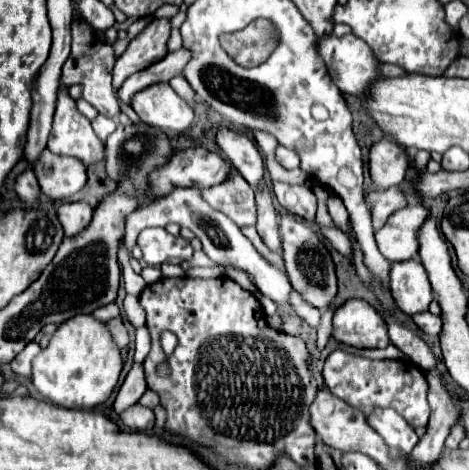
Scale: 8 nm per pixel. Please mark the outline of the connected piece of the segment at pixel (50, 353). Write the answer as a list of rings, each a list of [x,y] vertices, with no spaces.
[[[76,315],[56,329],[50,345],[36,357],[32,383],[46,401],[58,407],[92,409],[110,397],[120,371],[120,349],[116,349],[106,325],[92,315]]]

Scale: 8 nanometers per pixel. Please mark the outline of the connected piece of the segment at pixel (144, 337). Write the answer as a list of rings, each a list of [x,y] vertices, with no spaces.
[[[140,327],[136,331],[136,337],[134,337],[134,363],[142,363],[150,351],[150,337],[148,337],[148,329],[146,327]]]

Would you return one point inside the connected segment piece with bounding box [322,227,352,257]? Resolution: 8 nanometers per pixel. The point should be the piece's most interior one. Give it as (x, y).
(338, 240)

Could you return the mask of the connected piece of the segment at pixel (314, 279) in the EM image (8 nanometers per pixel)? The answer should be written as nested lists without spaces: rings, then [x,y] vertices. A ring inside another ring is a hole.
[[[278,213],[280,235],[282,235],[282,249],[284,249],[284,265],[290,277],[294,291],[312,307],[326,309],[334,299],[338,285],[336,285],[336,265],[332,261],[330,251],[326,249],[324,241],[296,215]]]

